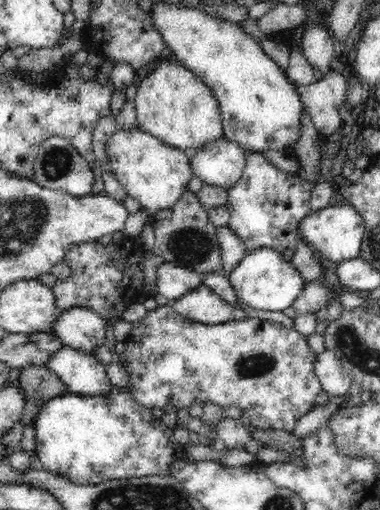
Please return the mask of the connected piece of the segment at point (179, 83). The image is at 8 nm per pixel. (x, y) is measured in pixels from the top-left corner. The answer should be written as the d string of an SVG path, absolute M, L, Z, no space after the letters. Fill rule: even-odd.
M173 56L163 57L160 64L139 82L134 104L137 127L173 148L200 149L224 136L220 105L213 91Z

